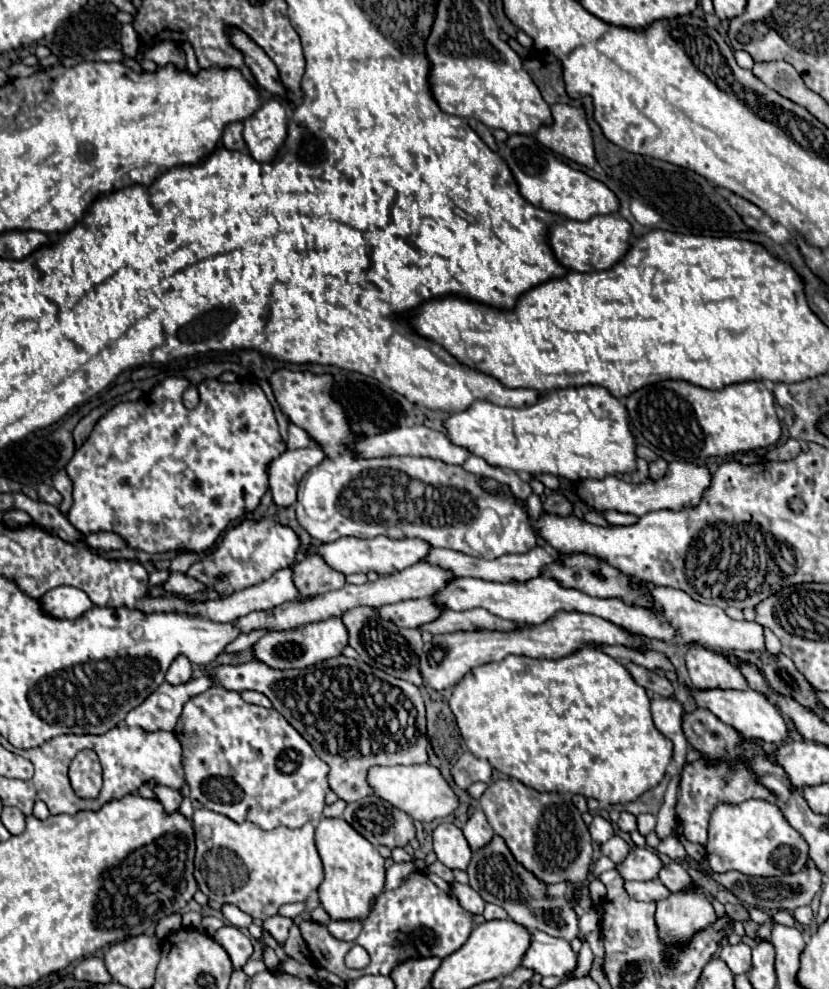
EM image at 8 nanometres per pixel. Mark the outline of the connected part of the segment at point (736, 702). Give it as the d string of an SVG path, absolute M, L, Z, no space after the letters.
M751 688L745 692L739 692L739 690L701 690L701 692L695 692L695 702L699 708L711 710L721 722L733 726L745 738L755 738L755 740L779 744L789 736L787 722L781 716L779 708L773 706L765 696L761 696L759 692L755 692Z

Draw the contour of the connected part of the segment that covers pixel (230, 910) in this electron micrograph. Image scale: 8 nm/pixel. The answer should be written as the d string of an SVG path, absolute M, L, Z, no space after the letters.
M223 904L223 906L221 906L221 914L223 914L223 918L225 918L227 922L231 922L233 926L237 926L237 928L241 928L241 930L245 930L245 928L251 924L251 916L247 916L243 910L235 908L233 904Z

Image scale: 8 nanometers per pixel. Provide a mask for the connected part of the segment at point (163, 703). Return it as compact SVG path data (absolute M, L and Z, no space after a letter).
M211 674L199 676L199 678L189 680L187 684L179 684L179 686L163 682L143 704L139 704L139 708L133 708L127 714L125 724L139 726L149 732L153 732L153 730L171 732L181 716L183 704L191 696L205 692L213 684L215 684L215 680L211 680Z

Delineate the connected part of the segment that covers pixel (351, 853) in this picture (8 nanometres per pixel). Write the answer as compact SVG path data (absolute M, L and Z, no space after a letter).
M321 818L315 828L315 844L325 866L325 880L319 886L323 908L331 920L365 920L385 884L385 860L379 850L343 818Z

